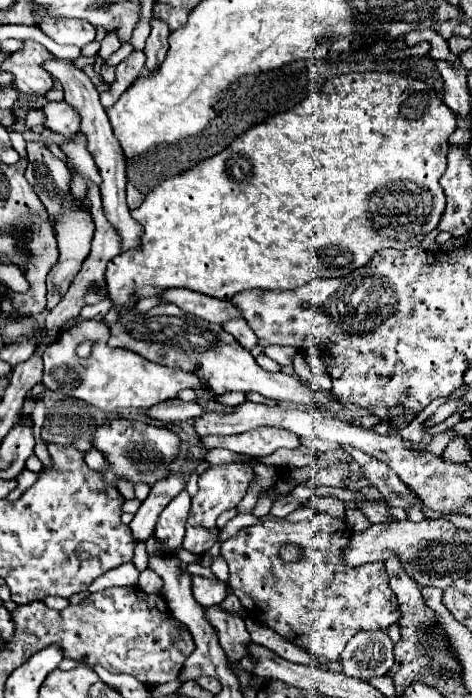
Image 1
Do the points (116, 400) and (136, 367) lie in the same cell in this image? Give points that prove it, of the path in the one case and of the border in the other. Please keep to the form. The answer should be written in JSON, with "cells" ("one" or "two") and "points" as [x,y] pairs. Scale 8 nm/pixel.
{"cells":"one","points":[[127,384]]}

